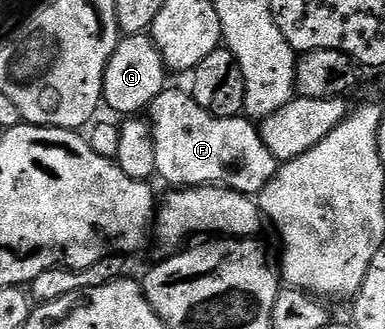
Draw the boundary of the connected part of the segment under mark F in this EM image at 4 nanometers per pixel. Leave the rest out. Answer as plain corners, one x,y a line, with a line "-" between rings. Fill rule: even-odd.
167,87
164,92
156,97
151,103
148,110
148,120
154,126
154,142
156,143
156,167
158,168
157,176
163,177
170,184
170,187
193,187
196,185
224,185
235,189
238,193
249,193
251,195
261,194
264,187
268,187
268,183
277,175
280,168
280,162
274,157
272,151
268,149
264,139
262,138
261,128
251,118
245,115
236,117
217,117
208,111
204,111
204,107
200,107
200,103
196,103
196,99
189,92
186,93
182,89
174,89

